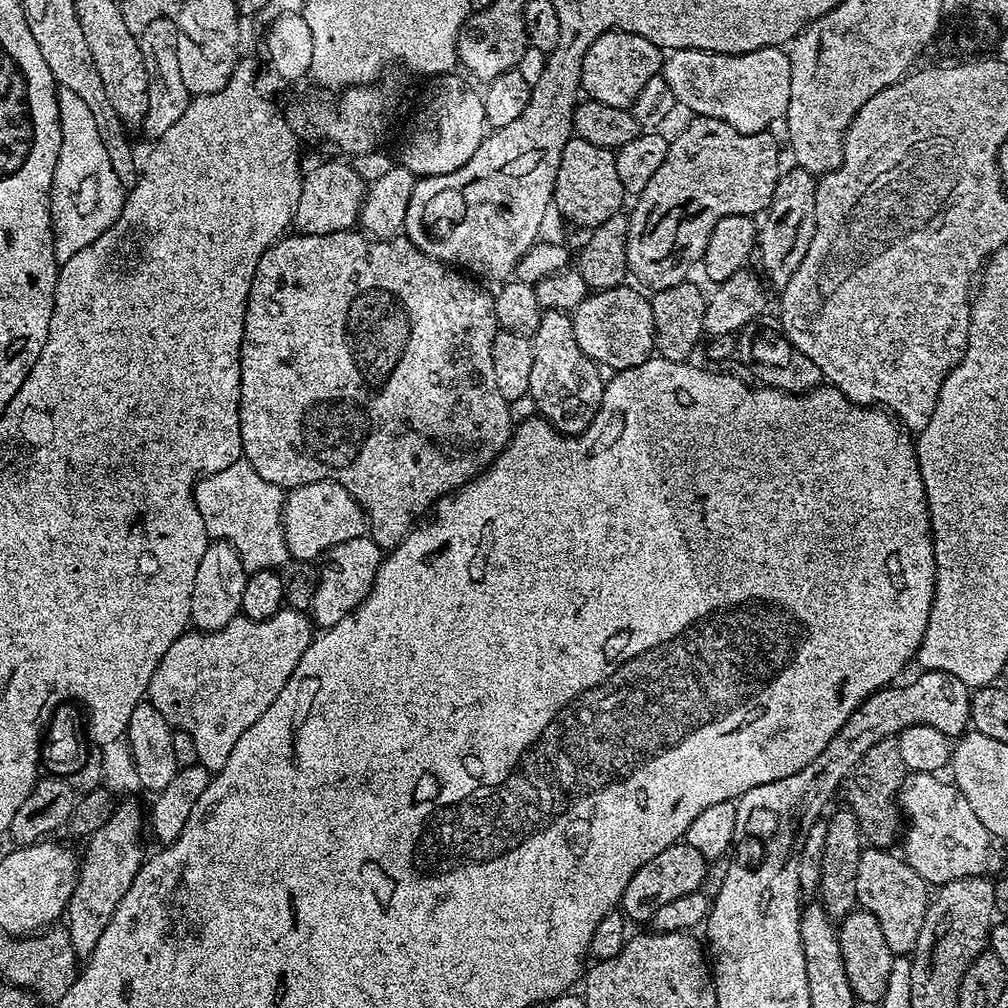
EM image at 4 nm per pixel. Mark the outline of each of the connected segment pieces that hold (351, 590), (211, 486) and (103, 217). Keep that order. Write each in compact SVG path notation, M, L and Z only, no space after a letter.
M368 534L351 538L323 554L324 565L318 568L316 593L310 609L310 619L317 629L333 628L342 618L346 618L348 612L353 612L368 597L380 569L381 559L382 549Z
M238 459L226 466L226 470L218 470L218 474L197 480L194 491L198 514L202 514L209 537L232 544L248 573L267 568L280 570L284 563L289 562L282 519L285 489L266 482L266 478L260 477L248 460Z
M71 90L57 91L58 116L62 130L62 146L58 150L58 162L52 179L52 237L57 265L70 262L78 250L86 250L120 217L126 195L125 185L118 182L114 166L102 147L98 129L86 102Z

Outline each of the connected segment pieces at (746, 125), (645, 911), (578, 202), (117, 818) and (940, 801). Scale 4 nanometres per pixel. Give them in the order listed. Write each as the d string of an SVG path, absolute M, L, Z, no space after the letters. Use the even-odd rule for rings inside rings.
M763 47L740 55L718 55L693 48L675 49L663 61L661 76L670 86L677 105L692 111L693 115L718 118L733 126L739 133L760 133L787 115L790 102L790 62L785 49Z
M683 842L672 844L662 850L662 854L650 858L650 862L646 862L646 866L642 866L642 870L630 878L630 886L626 886L619 907L629 921L651 921L658 906L666 906L666 902L674 902L674 898L682 898L682 894L701 891L708 865L709 861L704 860L702 854L694 850L694 846Z
M575 138L568 140L560 155L558 174L556 175L555 211L569 225L577 224L583 230L597 228L606 218L625 206L626 193L622 181L618 178L616 153L611 148L593 146ZM572 223L572 224L571 224Z
M121 799L115 810L112 811L112 817L107 820L106 826L102 826L102 830L98 830L92 836L87 837L88 849L85 850L84 856L82 852L82 859L79 861L76 874L76 885L72 891L66 913L66 921L68 920L66 931L77 957L87 958L92 955L94 946L98 946L98 938L102 938L102 930L106 930L106 926L110 926L110 922L114 918L114 910L118 910L122 898L126 898L126 890L130 890L138 870L143 866L146 859L144 844L140 841L144 832L146 836L145 809L143 812L134 801Z
M914 772L905 779L904 787L900 789L898 803L906 817L906 827L902 832L902 844L904 840L902 858L930 886L949 884L951 880L961 880L971 876L995 877L1001 869L999 870L1000 856L996 853L994 837L978 820L973 807L956 785L947 779L946 781L940 779L944 778L931 772Z

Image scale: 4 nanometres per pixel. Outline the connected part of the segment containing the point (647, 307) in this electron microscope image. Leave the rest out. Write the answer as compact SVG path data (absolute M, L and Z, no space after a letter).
M628 287L593 291L570 313L574 338L578 338L582 354L586 354L594 363L613 370L627 370L646 362L656 347L652 301L639 287Z

